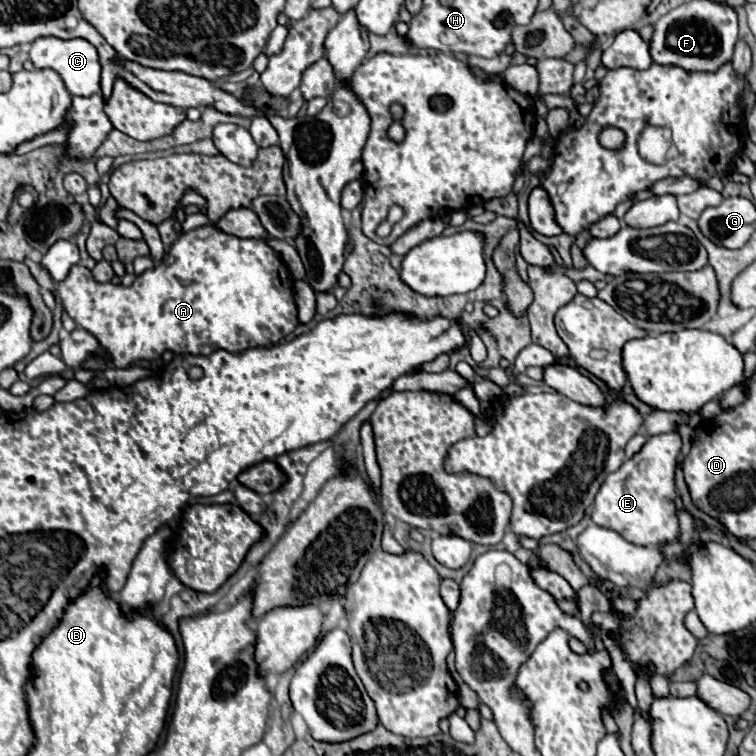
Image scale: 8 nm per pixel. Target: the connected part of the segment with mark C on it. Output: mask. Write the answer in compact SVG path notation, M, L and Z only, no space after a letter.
M38 38L32 42L32 48L30 48L30 60L36 68L52 68L56 70L68 92L72 96L92 96L92 94L98 94L100 92L100 72L102 72L102 66L100 66L100 60L98 60L98 50L88 42L88 40L82 40L82 38L74 38L74 40L58 40L58 38Z

